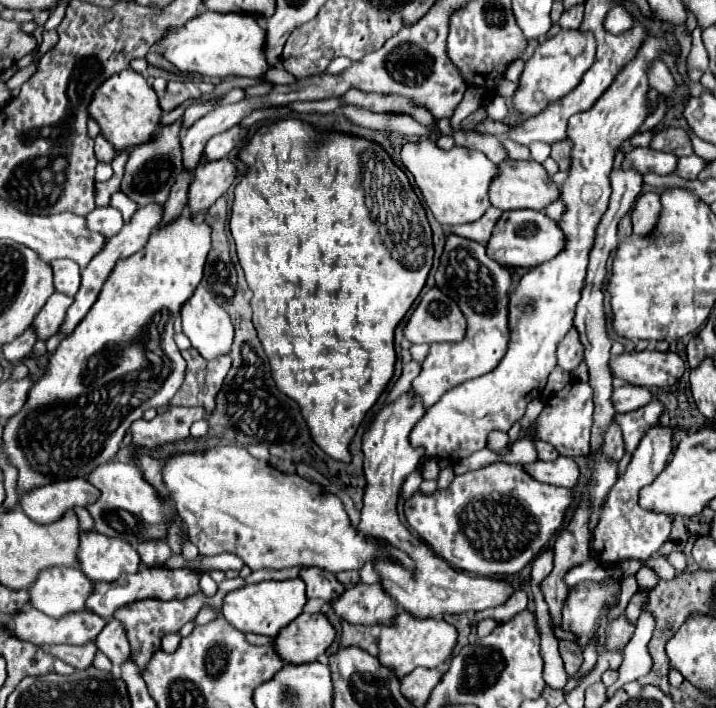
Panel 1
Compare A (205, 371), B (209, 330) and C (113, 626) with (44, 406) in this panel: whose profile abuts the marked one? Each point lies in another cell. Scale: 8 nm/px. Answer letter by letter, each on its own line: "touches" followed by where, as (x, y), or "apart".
A: touches (182, 378)
B: touches (188, 298)
C: apart

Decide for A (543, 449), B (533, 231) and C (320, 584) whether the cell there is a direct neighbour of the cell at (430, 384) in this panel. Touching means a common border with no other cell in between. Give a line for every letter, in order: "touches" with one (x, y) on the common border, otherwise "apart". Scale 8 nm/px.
A: apart
B: touches (493, 259)
C: apart

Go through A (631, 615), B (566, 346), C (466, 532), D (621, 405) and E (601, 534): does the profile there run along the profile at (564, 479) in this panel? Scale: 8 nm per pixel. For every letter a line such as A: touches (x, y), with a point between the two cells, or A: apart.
A: apart
B: apart
C: touches (544, 482)
D: apart
E: apart

